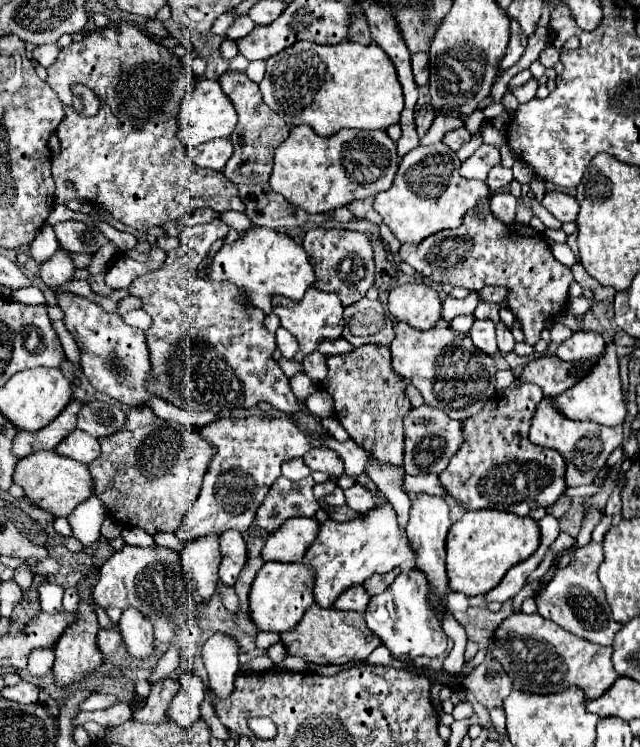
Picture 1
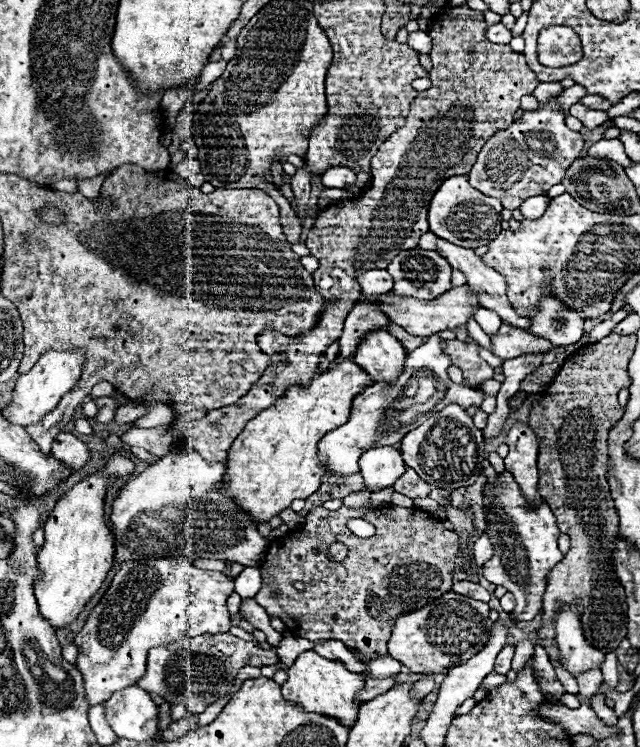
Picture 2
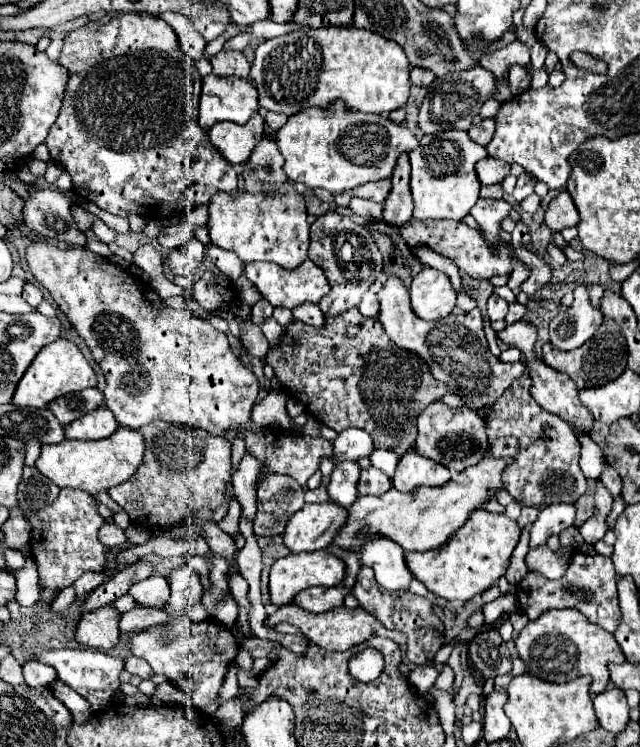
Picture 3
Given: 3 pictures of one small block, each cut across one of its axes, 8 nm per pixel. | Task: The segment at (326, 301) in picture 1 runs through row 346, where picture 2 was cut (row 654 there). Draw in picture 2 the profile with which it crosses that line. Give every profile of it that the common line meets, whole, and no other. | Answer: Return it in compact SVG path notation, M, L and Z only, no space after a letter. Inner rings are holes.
M308 650L302 652L294 666L288 668L288 680L282 684L282 694L290 704L300 706L306 712L318 712L322 716L334 716L336 720L342 720L346 726L354 726L356 714L358 714L358 692L364 688L364 678L358 674L352 674L346 670L344 664L326 660L318 656L316 652Z

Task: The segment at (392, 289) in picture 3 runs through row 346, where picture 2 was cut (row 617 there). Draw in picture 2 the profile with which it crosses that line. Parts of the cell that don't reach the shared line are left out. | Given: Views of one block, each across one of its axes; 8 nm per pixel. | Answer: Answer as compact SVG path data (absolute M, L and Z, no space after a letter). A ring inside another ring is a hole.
M446 592L426 608L414 610L396 620L388 640L388 652L414 674L444 674L454 664L466 664L474 652L480 652L486 646L490 628L494 626L488 618L488 610L486 602Z

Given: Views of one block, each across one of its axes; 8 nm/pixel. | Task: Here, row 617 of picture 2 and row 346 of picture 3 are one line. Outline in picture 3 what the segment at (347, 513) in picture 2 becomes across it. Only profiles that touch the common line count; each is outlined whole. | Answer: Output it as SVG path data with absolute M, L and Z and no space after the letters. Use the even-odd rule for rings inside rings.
M350 308L350 312L342 312L342 316L326 316L326 324L322 328L310 328L300 320L292 320L282 330L280 342L270 346L264 362L274 368L284 392L288 396L292 394L300 404L304 404L306 412L318 422L336 432L346 428L362 428L372 436L376 448L394 450L396 454L404 454L414 446L414 436L418 436L418 432L414 432L414 420L418 412L448 392L446 384L430 376L430 368L426 368L426 364L422 364L414 352L394 346L382 324L378 320L366 320L358 308Z

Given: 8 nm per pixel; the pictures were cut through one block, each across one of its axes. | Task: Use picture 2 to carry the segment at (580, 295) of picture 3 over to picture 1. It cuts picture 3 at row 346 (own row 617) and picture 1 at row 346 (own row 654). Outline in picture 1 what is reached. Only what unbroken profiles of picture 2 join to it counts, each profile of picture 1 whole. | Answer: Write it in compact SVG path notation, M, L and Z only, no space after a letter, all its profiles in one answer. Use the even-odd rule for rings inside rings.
M576 332L570 340L558 346L556 354L560 360L594 360L604 352L604 338L598 332Z

